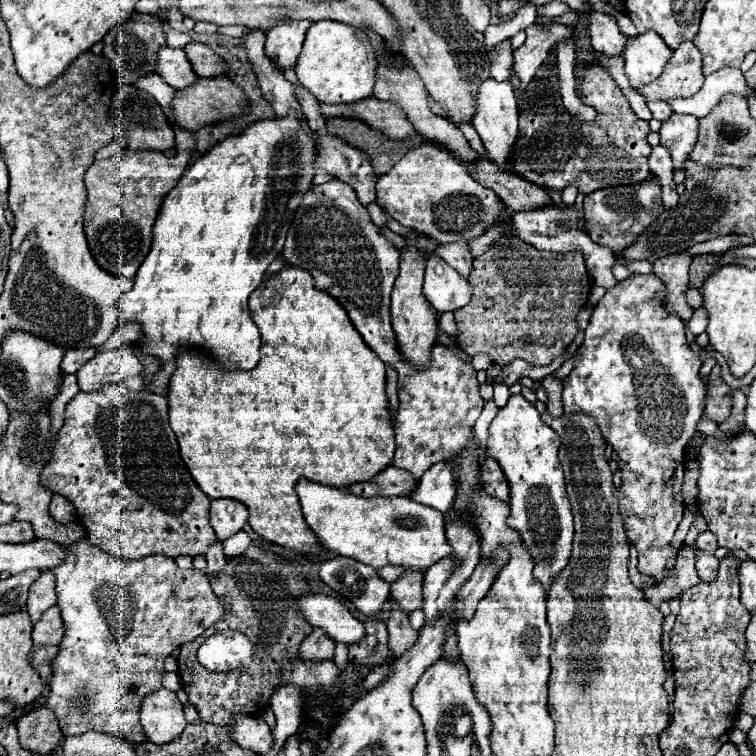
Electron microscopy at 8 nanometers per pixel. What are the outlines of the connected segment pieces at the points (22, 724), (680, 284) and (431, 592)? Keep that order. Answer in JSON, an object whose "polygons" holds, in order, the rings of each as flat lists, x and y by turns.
{"polygons":[[[46,706,24,714,16,722,16,728,20,736,20,746,30,750,32,754,50,754,62,740,56,716]],[[678,252,666,258,660,258,654,264,654,274,666,284,666,310,678,314,684,322,692,318,692,308,686,302,688,288,688,272,690,272,692,256,688,252]],[[448,520,446,522,446,540,454,548,456,558,444,558,444,560,436,562,432,568,428,568,424,574,424,614,428,620,432,620,440,614,446,614,448,608,452,608,456,604,456,590,472,576,472,572,480,560,480,540,476,540,476,532,472,532,472,528,468,528,468,524]]]}

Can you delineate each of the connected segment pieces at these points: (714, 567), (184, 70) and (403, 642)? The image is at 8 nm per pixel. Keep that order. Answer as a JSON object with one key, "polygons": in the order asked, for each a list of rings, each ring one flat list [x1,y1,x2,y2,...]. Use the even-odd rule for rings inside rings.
{"polygons":[[[698,550,696,552,696,570,704,582,712,582,716,578,716,572,718,572,718,558,714,558,708,552]],[[168,46,160,48,156,72,174,88,174,90,184,90,190,88,196,82,196,74,192,70,190,60,186,58,184,50,172,50]],[[398,608,390,610,390,620,388,620,388,646,394,656,400,656,406,652,418,638,416,630,410,628,408,624,408,614,400,612]]]}

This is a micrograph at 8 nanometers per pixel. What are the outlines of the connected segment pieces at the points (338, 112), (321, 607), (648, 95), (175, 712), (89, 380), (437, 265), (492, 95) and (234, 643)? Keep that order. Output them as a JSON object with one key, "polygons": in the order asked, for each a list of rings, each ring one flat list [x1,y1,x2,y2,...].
{"polygons":[[[374,96,368,100,354,102,354,104,334,104,334,106,320,104,320,114,326,118,334,118,334,116,358,118,366,122,368,126,396,140,404,140,414,132,412,124,408,124,408,120,404,118,404,112,400,110,400,106,392,102,376,100]],[[304,594,296,602,296,610,312,628,320,628,328,638,342,644,354,644,364,636,364,624,358,622,338,598,324,594]],[[682,42,674,56,664,68,664,74,642,88,638,92,646,100,674,100,674,98,690,98,694,96,704,82,700,52,692,42]],[[166,688,144,698,140,708,140,722,146,738,154,744,172,742,188,726,180,700]],[[130,348,100,350,80,372,76,372,78,386,82,392,94,392,100,386,124,382,130,376,138,376,142,364]],[[430,256,426,262,424,296,438,310,438,314,454,312,470,302,472,286,442,258]],[[488,78,476,98,476,116,472,118,472,126,480,134,480,140,488,152,488,160,496,162,500,170,510,172,508,168,508,156,512,156,512,144,516,144,518,136,518,106,516,106,516,94,510,82,496,82]],[[222,630,206,638,198,650,198,660,212,672,236,670,252,660,254,644,240,632]]]}

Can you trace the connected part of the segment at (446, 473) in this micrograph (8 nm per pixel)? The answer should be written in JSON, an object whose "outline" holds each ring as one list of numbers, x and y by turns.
{"outline":[[438,462,428,468,418,480,418,486,410,494,410,498,434,510,448,512,448,508,452,508,456,500,456,474,452,462]]}

